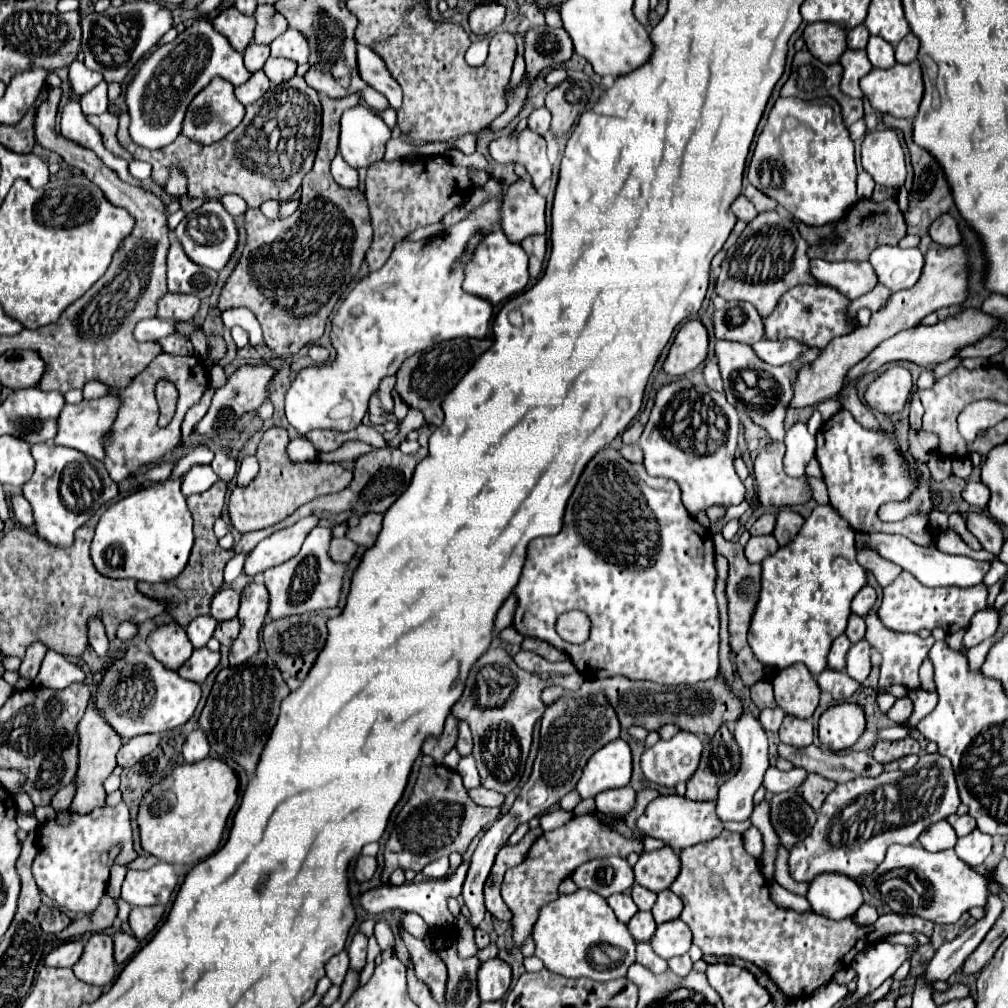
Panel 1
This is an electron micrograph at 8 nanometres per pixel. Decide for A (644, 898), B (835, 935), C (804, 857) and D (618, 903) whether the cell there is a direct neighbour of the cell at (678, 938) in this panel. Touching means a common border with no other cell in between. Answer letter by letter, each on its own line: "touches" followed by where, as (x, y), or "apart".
A: apart
B: touches (688, 927)
C: apart
D: apart

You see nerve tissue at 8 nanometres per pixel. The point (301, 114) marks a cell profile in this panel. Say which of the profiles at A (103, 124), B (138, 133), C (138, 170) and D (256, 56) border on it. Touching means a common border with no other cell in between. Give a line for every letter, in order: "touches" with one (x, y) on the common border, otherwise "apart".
A: touches (119, 143)
B: touches (141, 145)
C: touches (147, 162)
D: apart

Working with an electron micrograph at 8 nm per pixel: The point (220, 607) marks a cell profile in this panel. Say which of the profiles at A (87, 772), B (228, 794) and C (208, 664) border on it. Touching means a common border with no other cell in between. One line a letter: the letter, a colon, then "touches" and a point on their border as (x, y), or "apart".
A: apart
B: apart
C: apart

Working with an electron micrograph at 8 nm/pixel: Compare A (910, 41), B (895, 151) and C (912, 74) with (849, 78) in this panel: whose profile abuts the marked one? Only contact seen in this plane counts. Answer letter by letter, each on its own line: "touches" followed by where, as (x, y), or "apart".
A: apart
B: apart
C: touches (861, 79)

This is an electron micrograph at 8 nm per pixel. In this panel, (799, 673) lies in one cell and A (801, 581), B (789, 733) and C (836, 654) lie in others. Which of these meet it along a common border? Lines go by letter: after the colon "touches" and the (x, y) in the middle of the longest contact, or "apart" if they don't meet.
A: touches (797, 663)
B: touches (799, 717)
C: apart

